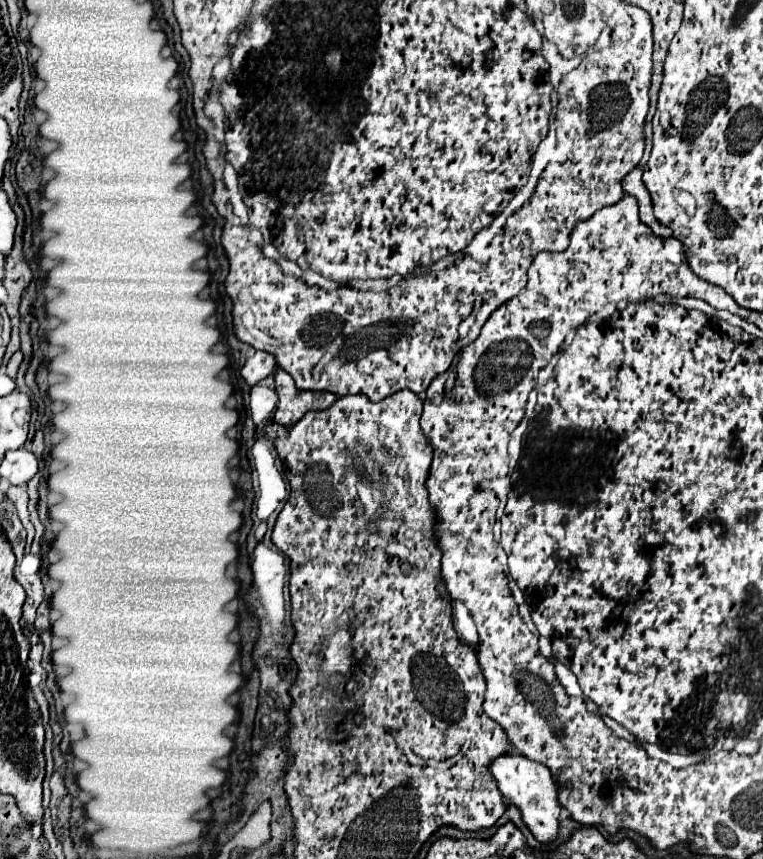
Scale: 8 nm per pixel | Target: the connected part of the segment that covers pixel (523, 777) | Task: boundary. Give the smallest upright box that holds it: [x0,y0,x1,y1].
[491,755,561,843]

